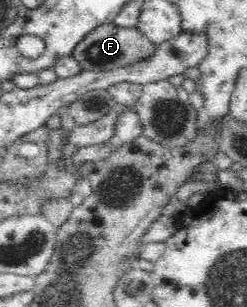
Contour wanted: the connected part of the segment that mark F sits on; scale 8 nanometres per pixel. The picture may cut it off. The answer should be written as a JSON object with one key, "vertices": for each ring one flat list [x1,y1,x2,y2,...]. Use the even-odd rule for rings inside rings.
{"vertices":[[105,24,97,27,91,34,87,34,75,46,72,57,79,61,83,70,111,70,143,62,147,56,153,56,155,50,157,45,154,45,139,29]]}

